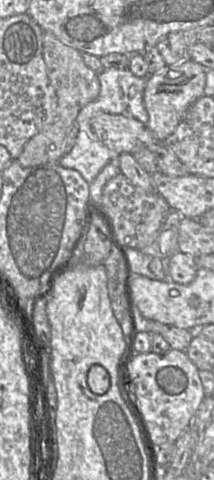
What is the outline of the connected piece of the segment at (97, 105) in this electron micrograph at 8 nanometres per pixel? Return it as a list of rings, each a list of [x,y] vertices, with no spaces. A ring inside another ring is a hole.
[[[108,68],[98,74],[98,79],[100,82],[99,96],[85,105],[75,119],[82,132],[84,129],[87,130],[87,121],[91,126],[91,119],[103,112],[128,114],[147,125],[149,116],[144,105],[144,90],[147,78],[137,77],[129,69]]]

